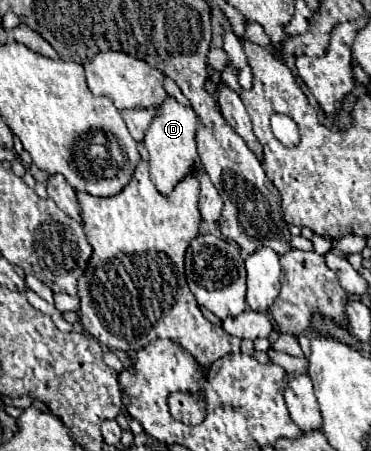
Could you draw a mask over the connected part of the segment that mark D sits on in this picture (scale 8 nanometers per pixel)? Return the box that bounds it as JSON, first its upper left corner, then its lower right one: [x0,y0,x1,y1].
[144,95,198,195]

